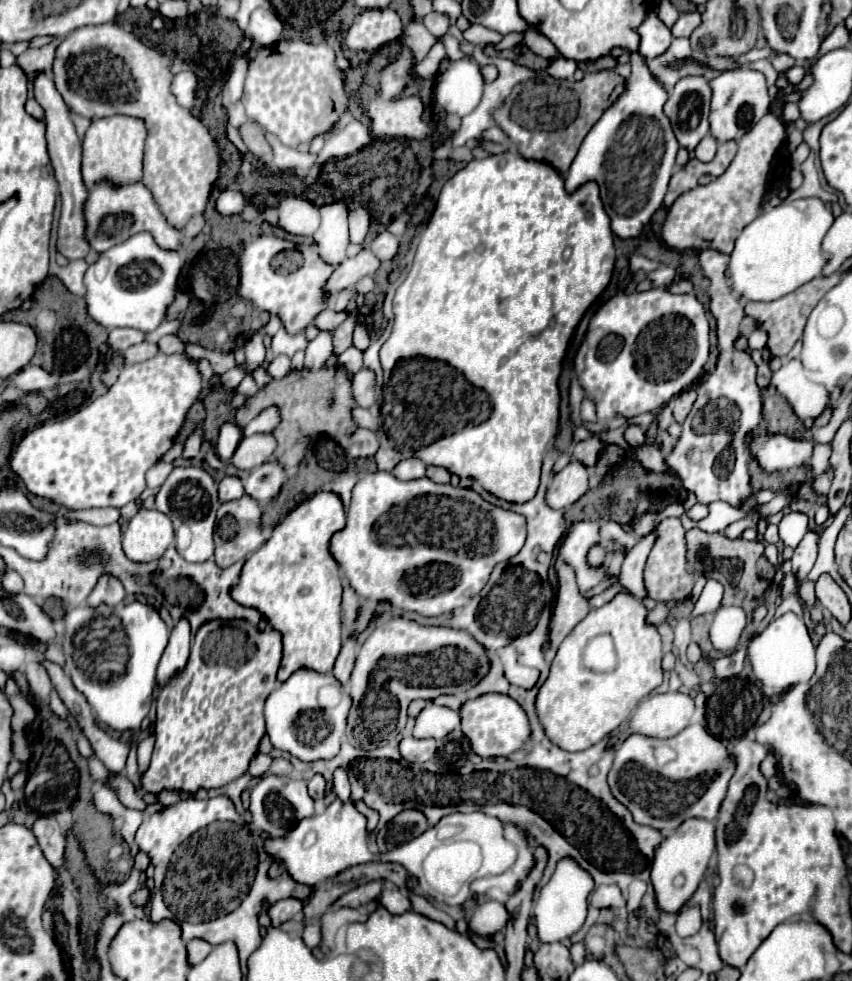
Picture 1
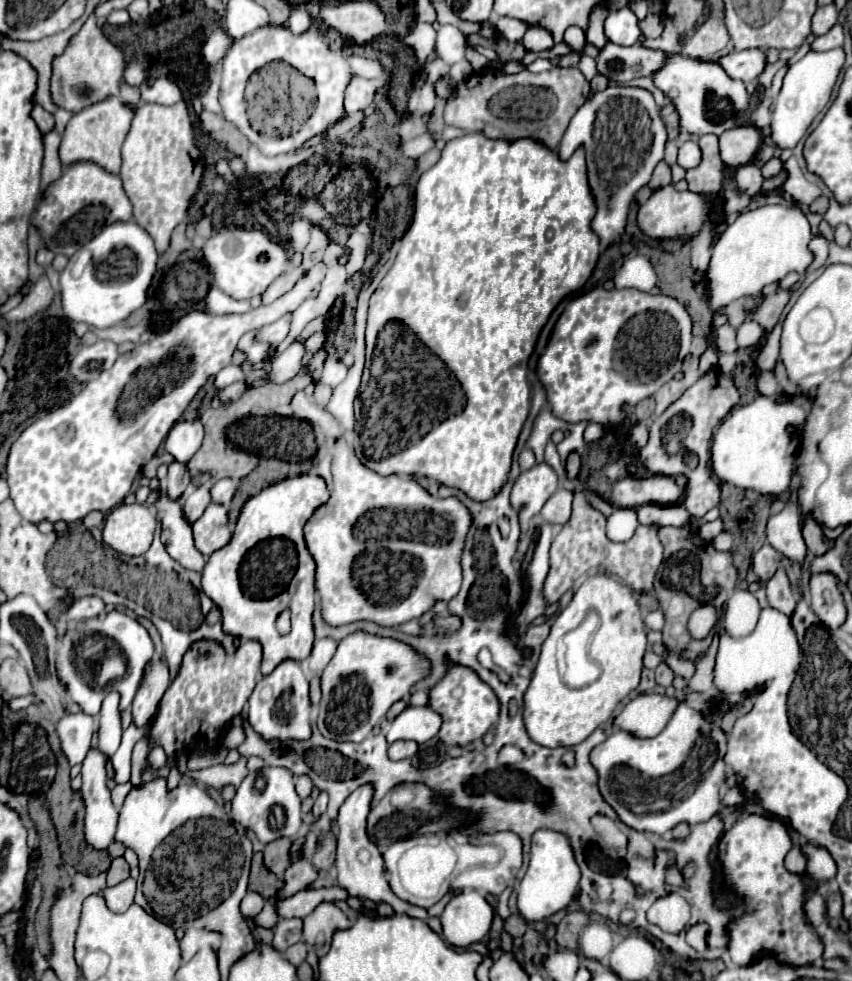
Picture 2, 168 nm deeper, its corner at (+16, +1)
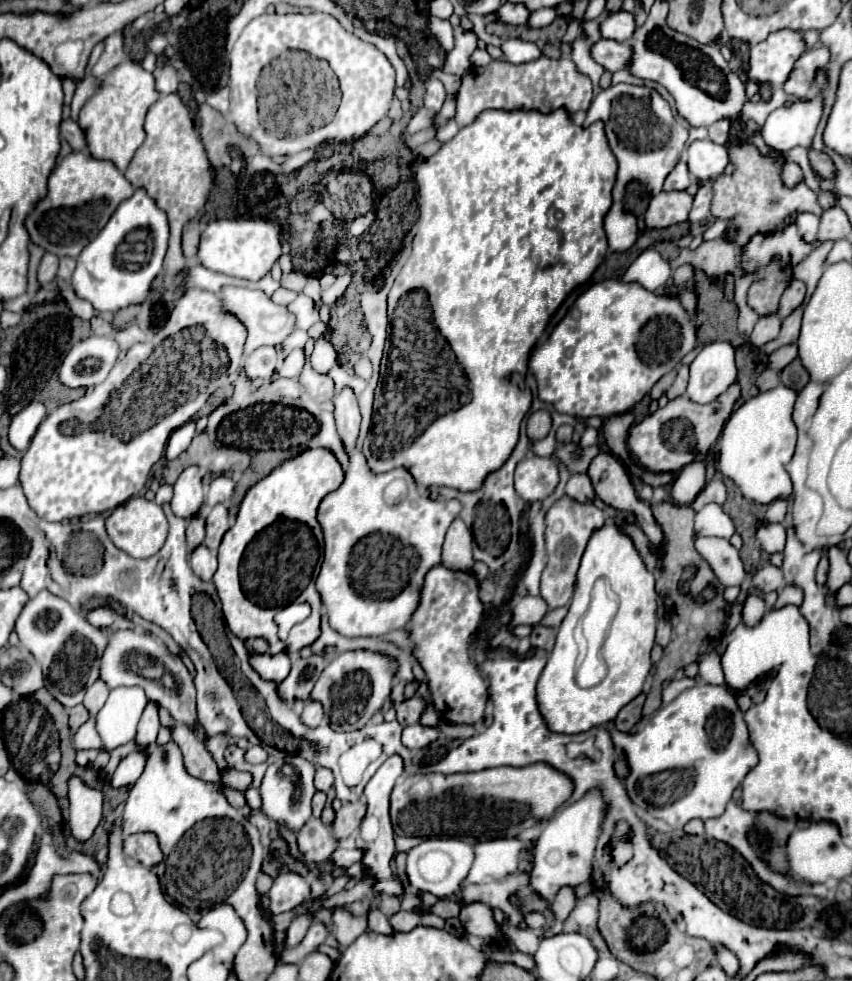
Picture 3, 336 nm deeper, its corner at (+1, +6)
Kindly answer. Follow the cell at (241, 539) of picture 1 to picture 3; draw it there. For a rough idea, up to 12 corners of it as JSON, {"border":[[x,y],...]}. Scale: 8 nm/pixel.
{"border":[[219,503],[207,515],[205,545],[215,551],[229,529],[229,509]]}

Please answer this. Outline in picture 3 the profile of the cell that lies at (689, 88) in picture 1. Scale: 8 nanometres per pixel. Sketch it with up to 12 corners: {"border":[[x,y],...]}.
{"border":[[685,159],[667,175],[663,189],[681,191],[691,183]]}

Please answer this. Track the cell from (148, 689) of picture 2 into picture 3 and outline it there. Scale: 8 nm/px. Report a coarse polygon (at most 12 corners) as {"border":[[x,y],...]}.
{"border":[[149,701],[137,729],[141,749],[155,743],[159,705]]}

